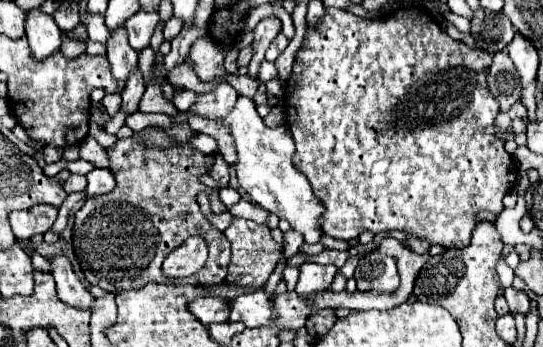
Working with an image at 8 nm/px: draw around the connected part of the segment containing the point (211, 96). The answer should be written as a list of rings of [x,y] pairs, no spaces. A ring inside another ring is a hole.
[[[218,82],[214,90],[210,90],[206,94],[198,94],[196,106],[192,106],[192,110],[188,110],[188,114],[218,120],[232,112],[236,98],[238,98],[238,92],[232,88],[232,84]]]

